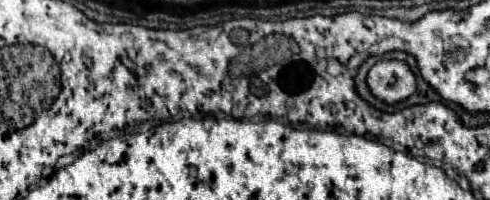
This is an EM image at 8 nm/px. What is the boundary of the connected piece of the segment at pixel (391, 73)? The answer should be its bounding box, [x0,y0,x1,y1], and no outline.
[368,59,416,103]

